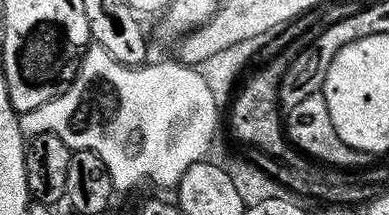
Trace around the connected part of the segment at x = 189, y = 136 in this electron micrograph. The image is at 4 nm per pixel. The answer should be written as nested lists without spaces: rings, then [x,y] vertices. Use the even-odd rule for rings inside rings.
[[[92,45],[85,50],[81,60],[80,67],[76,70],[76,76],[70,86],[67,87],[54,101],[46,101],[46,105],[38,105],[38,109],[30,109],[20,115],[20,132],[26,137],[50,133],[62,137],[66,145],[77,151],[99,151],[102,158],[108,161],[108,172],[112,178],[113,188],[128,191],[131,187],[139,185],[143,179],[149,179],[152,183],[157,183],[160,187],[175,188],[179,180],[186,173],[190,165],[203,160],[208,155],[207,151],[212,147],[212,138],[216,135],[216,122],[220,119],[221,108],[214,101],[214,94],[210,93],[210,88],[203,80],[203,73],[195,66],[186,66],[179,61],[172,63],[153,63],[149,62],[144,66],[128,67],[126,64],[120,64],[106,51],[106,49],[97,45]]]

